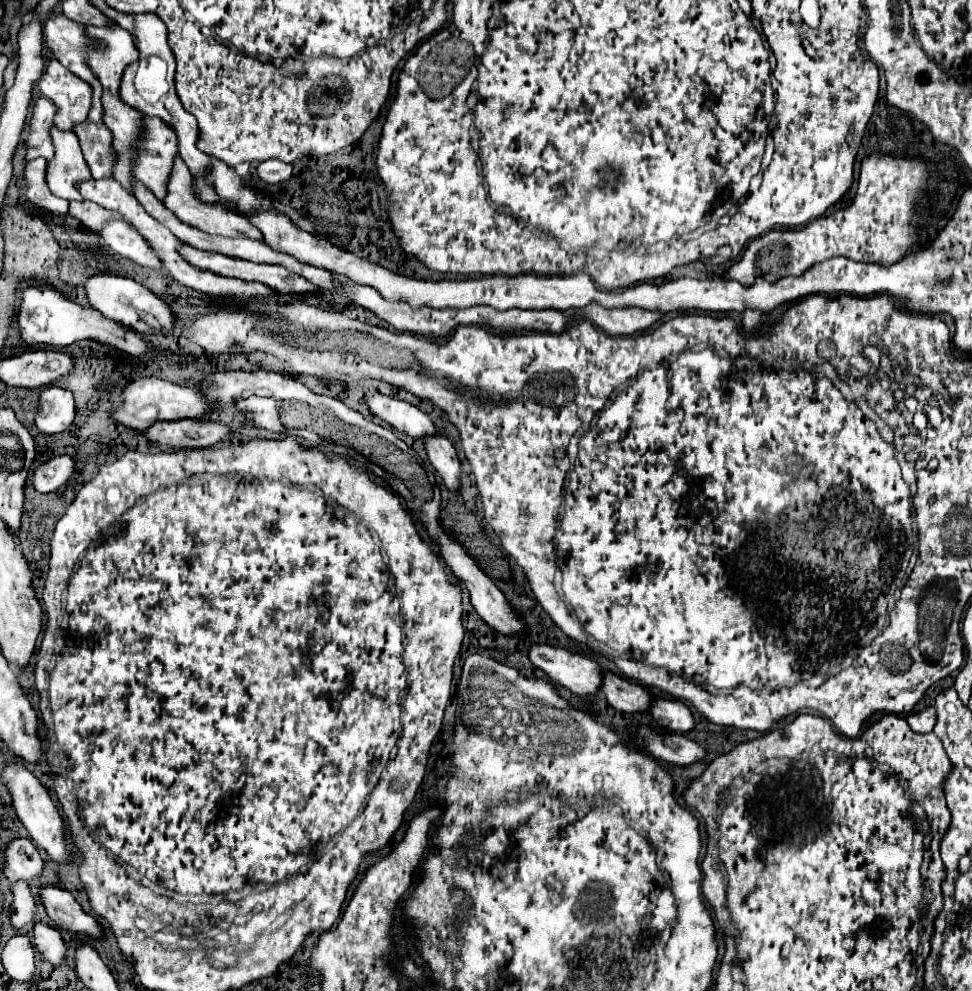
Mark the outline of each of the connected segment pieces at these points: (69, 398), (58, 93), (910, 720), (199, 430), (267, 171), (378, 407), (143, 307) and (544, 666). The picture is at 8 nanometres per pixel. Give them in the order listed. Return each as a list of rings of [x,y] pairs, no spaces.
[[[51,386],[41,392],[35,424],[43,434],[57,434],[71,426],[75,414],[77,406],[73,394],[65,388]]]
[[[51,60],[47,64],[45,74],[41,76],[41,82],[37,82],[37,86],[39,92],[45,98],[53,100],[53,104],[57,106],[57,128],[73,132],[75,124],[83,124],[89,120],[93,88],[57,60]]]
[[[927,706],[927,708],[921,710],[921,712],[909,714],[909,716],[907,716],[907,724],[911,726],[913,732],[919,732],[919,734],[931,732],[931,730],[933,730],[933,724],[935,724],[935,708],[933,708],[933,706]]]
[[[175,420],[175,422],[157,422],[145,436],[151,442],[173,448],[207,448],[231,440],[231,428],[205,420]]]
[[[267,160],[267,162],[259,164],[257,174],[265,184],[287,182],[293,174],[293,164],[285,164],[285,162],[279,162],[279,160]]]
[[[375,394],[367,398],[367,404],[369,404],[371,414],[383,418],[385,422],[389,422],[399,432],[405,432],[411,438],[421,440],[423,436],[439,436],[439,428],[435,426],[431,416],[409,402],[401,402],[391,396]]]
[[[97,274],[85,282],[85,290],[87,290],[87,298],[91,306],[99,310],[105,318],[119,316],[119,318],[109,318],[109,320],[131,326],[141,334],[159,334],[161,330],[169,332],[177,322],[177,316],[171,310],[171,306],[133,278],[123,278],[115,274]]]
[[[531,644],[529,660],[533,666],[541,668],[555,684],[565,686],[577,696],[595,696],[601,686],[599,664],[565,648]]]

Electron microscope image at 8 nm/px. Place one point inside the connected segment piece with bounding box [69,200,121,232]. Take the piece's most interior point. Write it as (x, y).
(92, 215)

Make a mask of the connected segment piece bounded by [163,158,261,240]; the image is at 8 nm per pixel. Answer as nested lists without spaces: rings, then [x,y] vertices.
[[[175,160],[175,168],[173,168],[173,174],[171,174],[171,180],[169,180],[169,192],[167,192],[167,198],[163,200],[165,206],[169,210],[173,210],[183,222],[203,230],[203,232],[209,232],[209,234],[221,234],[221,236],[231,236],[231,238],[239,238],[239,236],[245,236],[245,238],[261,238],[261,232],[249,224],[243,216],[239,216],[237,212],[231,212],[231,208],[223,208],[223,204],[217,204],[217,206],[209,206],[209,204],[203,204],[203,200],[199,200],[195,196],[195,184],[193,184],[193,176],[187,168],[187,164],[183,160]]]

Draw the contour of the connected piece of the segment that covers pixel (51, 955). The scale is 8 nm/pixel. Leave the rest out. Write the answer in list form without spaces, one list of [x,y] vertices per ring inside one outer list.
[[[35,922],[35,938],[33,938],[33,946],[41,952],[41,958],[49,964],[53,964],[55,968],[67,964],[67,944],[63,942],[59,930],[51,928],[45,922]]]

